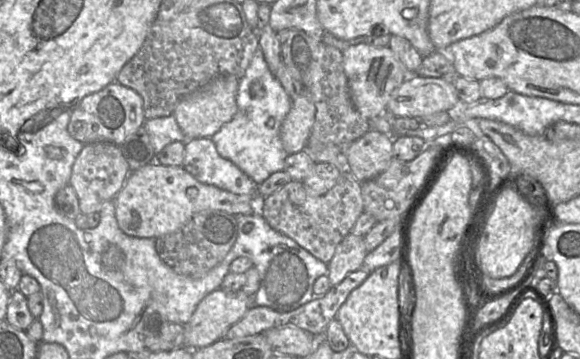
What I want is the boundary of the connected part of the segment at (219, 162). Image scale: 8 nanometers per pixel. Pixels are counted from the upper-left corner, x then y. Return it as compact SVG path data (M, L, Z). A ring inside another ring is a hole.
M211 138L188 139L183 168L201 183L237 195L256 196L258 184L230 160L218 153Z

